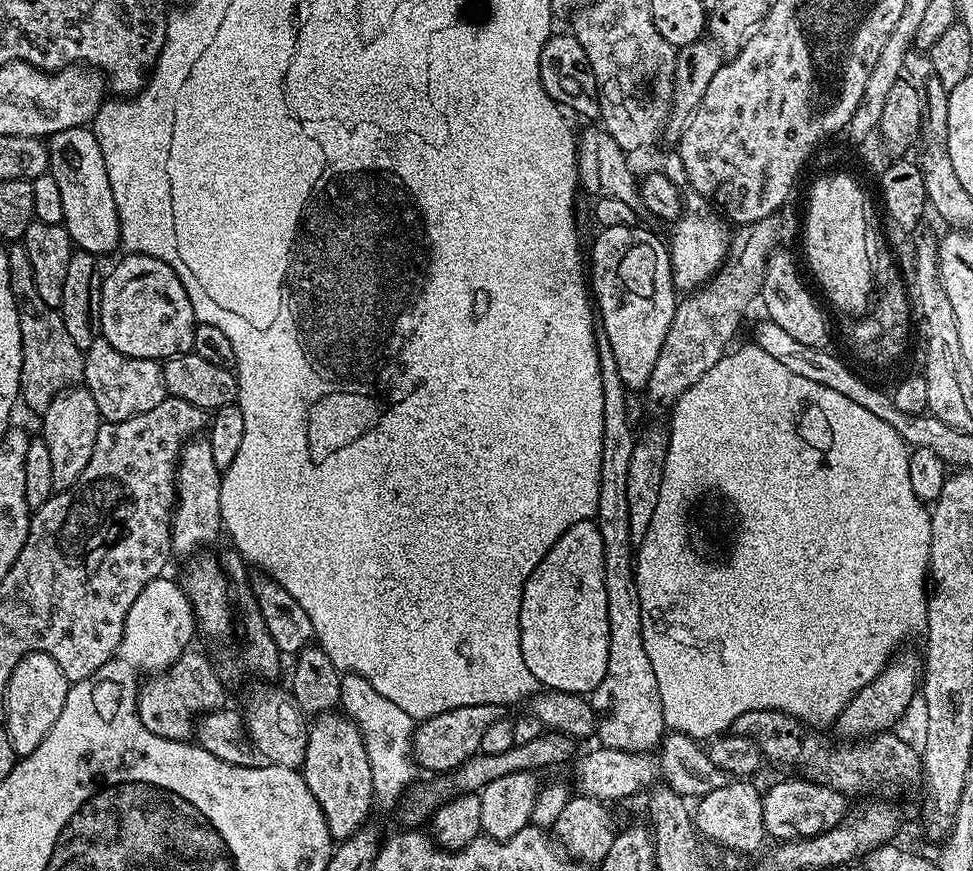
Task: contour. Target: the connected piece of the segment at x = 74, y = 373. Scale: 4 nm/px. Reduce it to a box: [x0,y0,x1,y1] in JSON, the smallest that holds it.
[8,242,84,414]

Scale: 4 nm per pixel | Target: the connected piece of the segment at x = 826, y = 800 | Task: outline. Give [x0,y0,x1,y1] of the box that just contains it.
[762,778,849,842]

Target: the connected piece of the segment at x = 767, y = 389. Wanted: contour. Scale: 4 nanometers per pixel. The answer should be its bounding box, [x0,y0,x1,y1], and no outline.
[634,342,932,742]

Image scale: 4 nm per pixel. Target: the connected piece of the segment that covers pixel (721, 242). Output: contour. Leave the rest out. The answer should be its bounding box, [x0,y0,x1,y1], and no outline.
[667,190,730,293]

